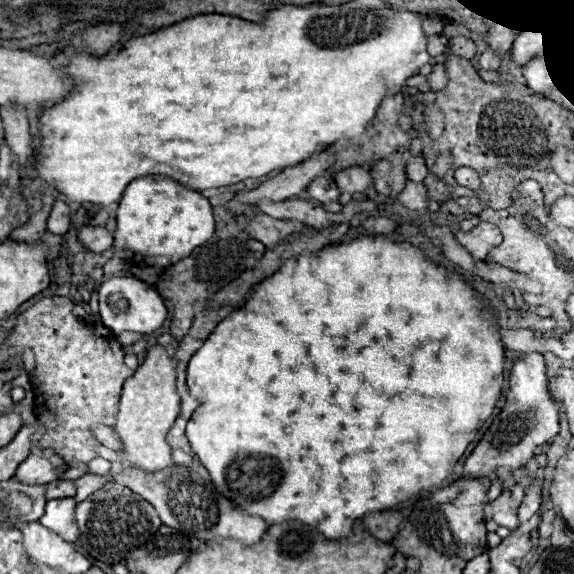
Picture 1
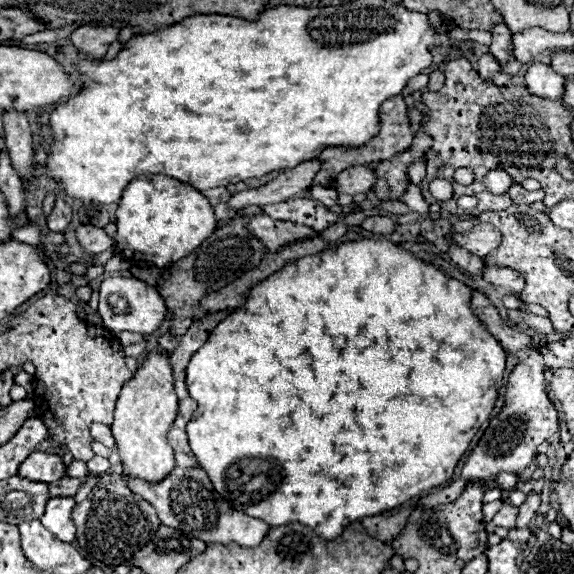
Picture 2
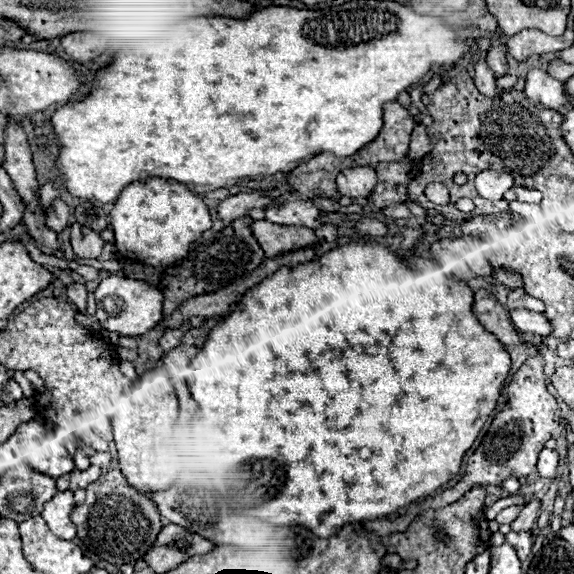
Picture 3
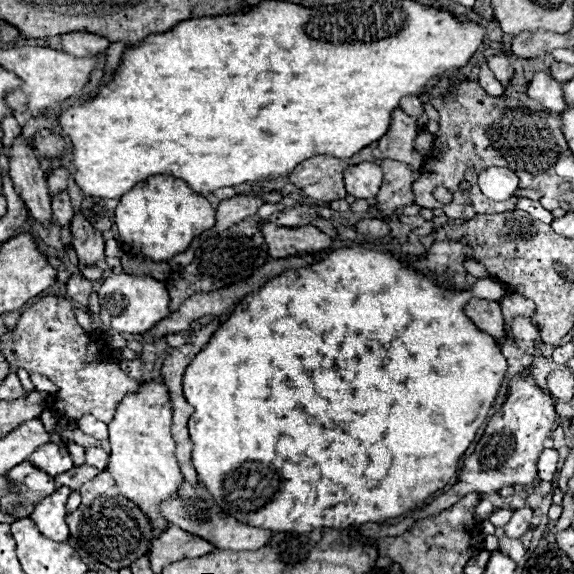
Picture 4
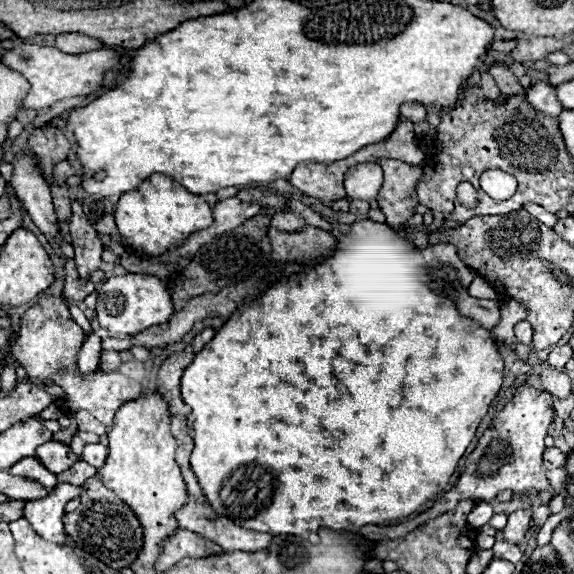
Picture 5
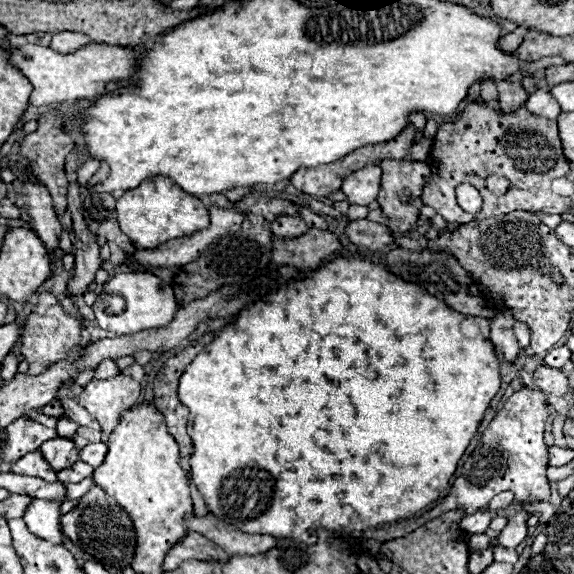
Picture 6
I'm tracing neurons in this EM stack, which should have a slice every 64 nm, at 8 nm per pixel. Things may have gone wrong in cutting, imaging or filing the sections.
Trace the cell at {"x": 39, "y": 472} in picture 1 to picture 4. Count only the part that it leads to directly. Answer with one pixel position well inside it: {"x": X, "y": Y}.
{"x": 53, "y": 460}

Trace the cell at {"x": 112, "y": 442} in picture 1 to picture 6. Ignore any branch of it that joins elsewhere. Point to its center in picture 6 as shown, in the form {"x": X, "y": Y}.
{"x": 73, "y": 409}

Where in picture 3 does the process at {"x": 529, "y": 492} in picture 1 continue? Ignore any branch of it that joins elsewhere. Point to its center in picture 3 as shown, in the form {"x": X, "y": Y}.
{"x": 529, "y": 516}

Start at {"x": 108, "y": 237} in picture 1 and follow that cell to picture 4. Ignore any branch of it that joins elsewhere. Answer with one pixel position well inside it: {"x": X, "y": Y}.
{"x": 89, "y": 242}

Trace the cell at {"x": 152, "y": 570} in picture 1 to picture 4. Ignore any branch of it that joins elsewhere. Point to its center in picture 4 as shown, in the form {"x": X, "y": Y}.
{"x": 173, "y": 546}

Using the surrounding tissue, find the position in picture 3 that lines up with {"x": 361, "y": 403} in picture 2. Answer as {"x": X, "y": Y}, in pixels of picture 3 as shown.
{"x": 365, "y": 401}

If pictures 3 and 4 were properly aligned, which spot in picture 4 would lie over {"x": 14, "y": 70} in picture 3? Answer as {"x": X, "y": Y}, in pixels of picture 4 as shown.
{"x": 18, "y": 68}

